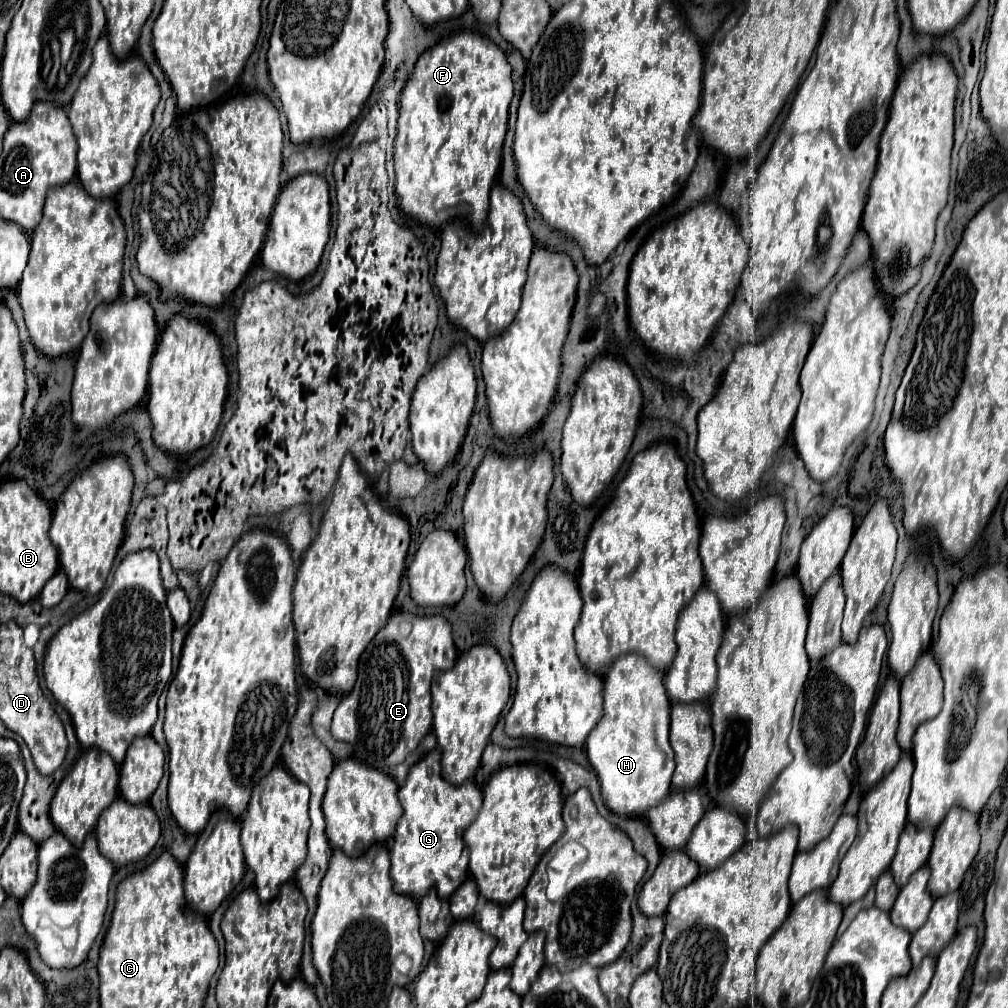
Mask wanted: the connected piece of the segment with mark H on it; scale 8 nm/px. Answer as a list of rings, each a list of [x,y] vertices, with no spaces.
[[[622,655],[614,667],[604,675],[604,715],[586,739],[586,755],[596,771],[602,787],[602,799],[608,809],[618,815],[644,815],[650,807],[660,803],[670,791],[674,773],[674,751],[668,737],[670,727],[670,699],[664,687],[664,675],[650,667],[642,655]]]

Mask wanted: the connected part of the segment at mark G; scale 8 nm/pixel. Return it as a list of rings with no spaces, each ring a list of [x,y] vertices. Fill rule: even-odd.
[[[434,749],[410,769],[398,799],[404,813],[390,847],[390,879],[394,889],[402,895],[422,897],[430,887],[436,887],[438,897],[448,899],[468,877],[468,847],[462,833],[482,807],[482,791],[474,781],[458,787],[446,783],[440,775],[440,751]]]

